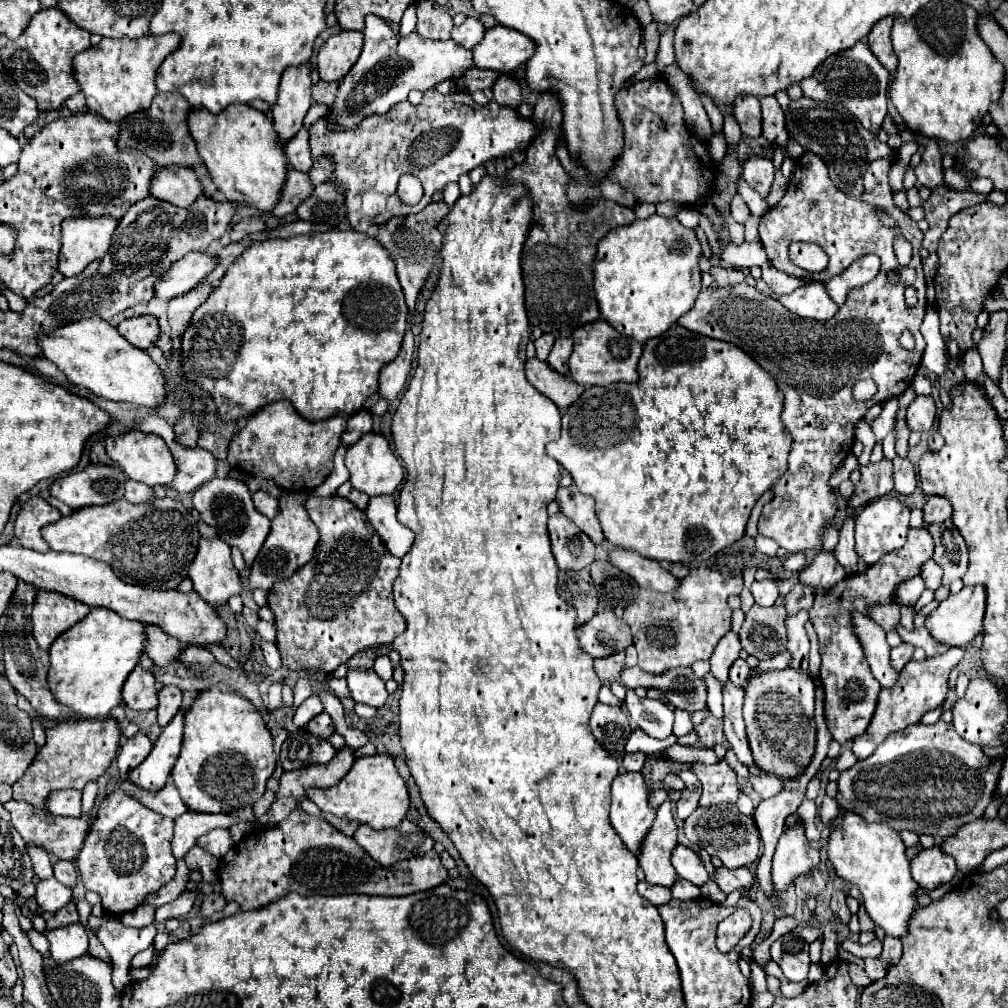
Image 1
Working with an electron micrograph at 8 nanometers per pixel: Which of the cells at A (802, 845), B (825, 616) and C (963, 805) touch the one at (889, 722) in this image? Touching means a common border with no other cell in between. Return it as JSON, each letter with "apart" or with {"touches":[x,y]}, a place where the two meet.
{"A":"apart","B":{"touches":[871,717]},"C":{"touches":[887,737]}}

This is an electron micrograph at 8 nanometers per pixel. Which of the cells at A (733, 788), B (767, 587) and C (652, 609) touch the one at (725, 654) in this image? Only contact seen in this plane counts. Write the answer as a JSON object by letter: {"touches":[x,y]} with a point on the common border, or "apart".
{"A":"apart","B":"apart","C":{"touches":[717,643]}}

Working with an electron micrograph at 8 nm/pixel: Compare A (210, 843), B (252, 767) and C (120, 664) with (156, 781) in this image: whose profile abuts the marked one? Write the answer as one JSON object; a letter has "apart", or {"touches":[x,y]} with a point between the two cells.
{"A":"apart","B":{"touches":[180,746]},"C":"apart"}

